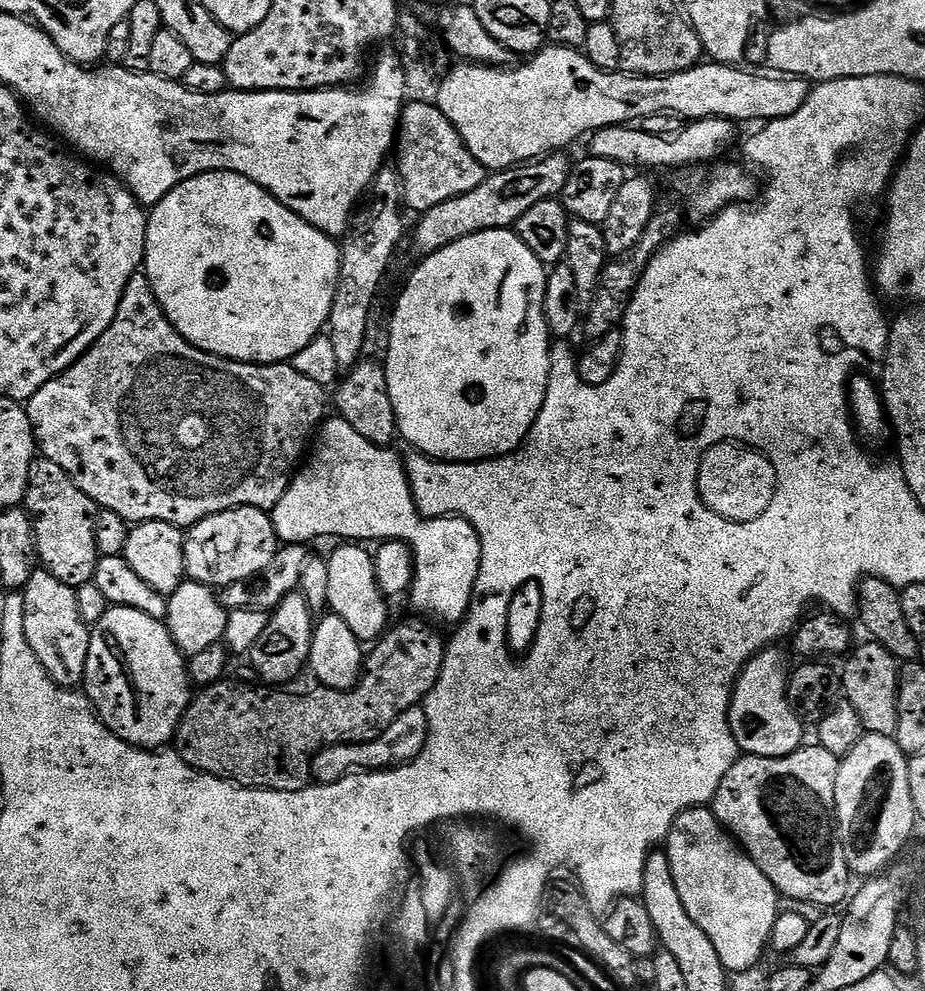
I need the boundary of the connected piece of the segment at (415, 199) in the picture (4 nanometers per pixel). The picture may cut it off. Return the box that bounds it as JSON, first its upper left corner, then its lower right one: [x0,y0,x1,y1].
[394,103,486,214]

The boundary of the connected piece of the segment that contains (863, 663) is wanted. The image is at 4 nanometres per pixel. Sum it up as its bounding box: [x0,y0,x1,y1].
[842,642,900,737]

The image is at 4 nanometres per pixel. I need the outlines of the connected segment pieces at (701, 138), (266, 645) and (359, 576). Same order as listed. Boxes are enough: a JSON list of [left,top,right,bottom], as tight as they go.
[[587,118,737,170],[250,591,314,686],[327,542,389,642]]

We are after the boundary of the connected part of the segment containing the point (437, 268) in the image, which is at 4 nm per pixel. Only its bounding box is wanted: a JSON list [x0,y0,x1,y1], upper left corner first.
[382,228,552,464]

